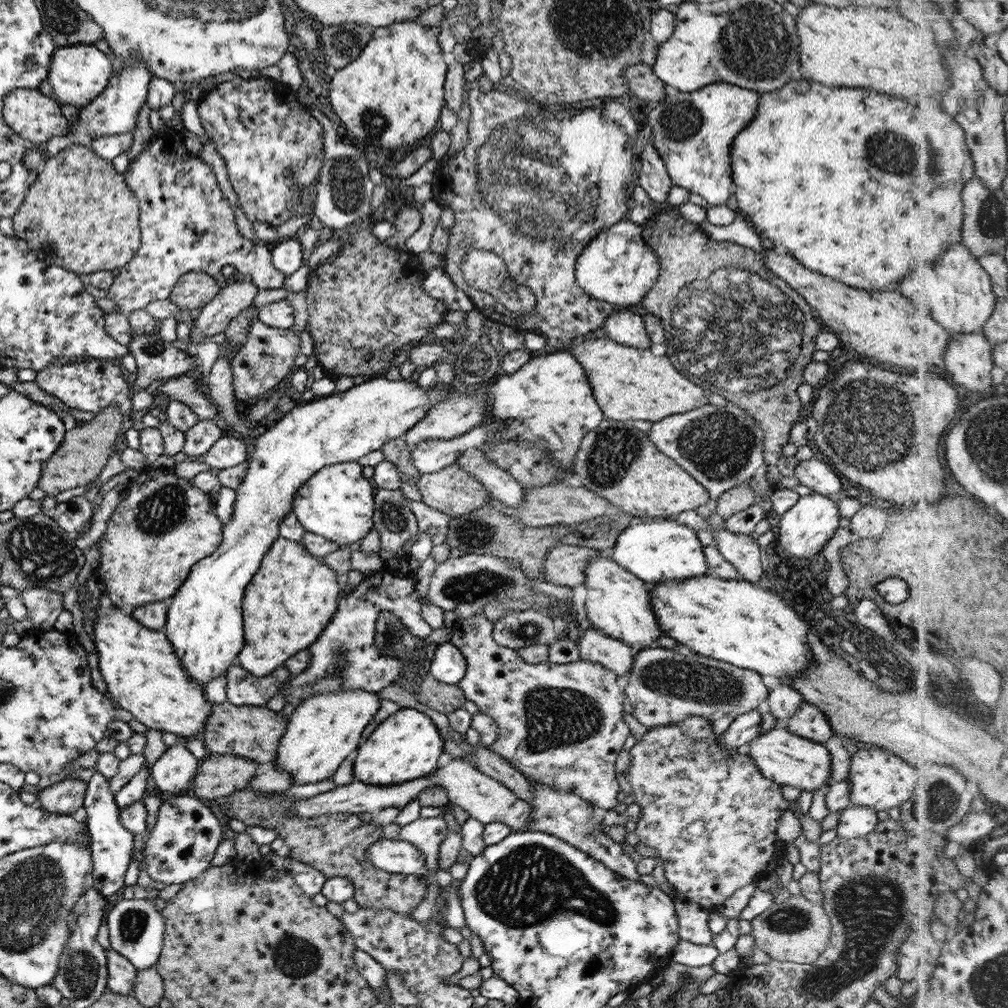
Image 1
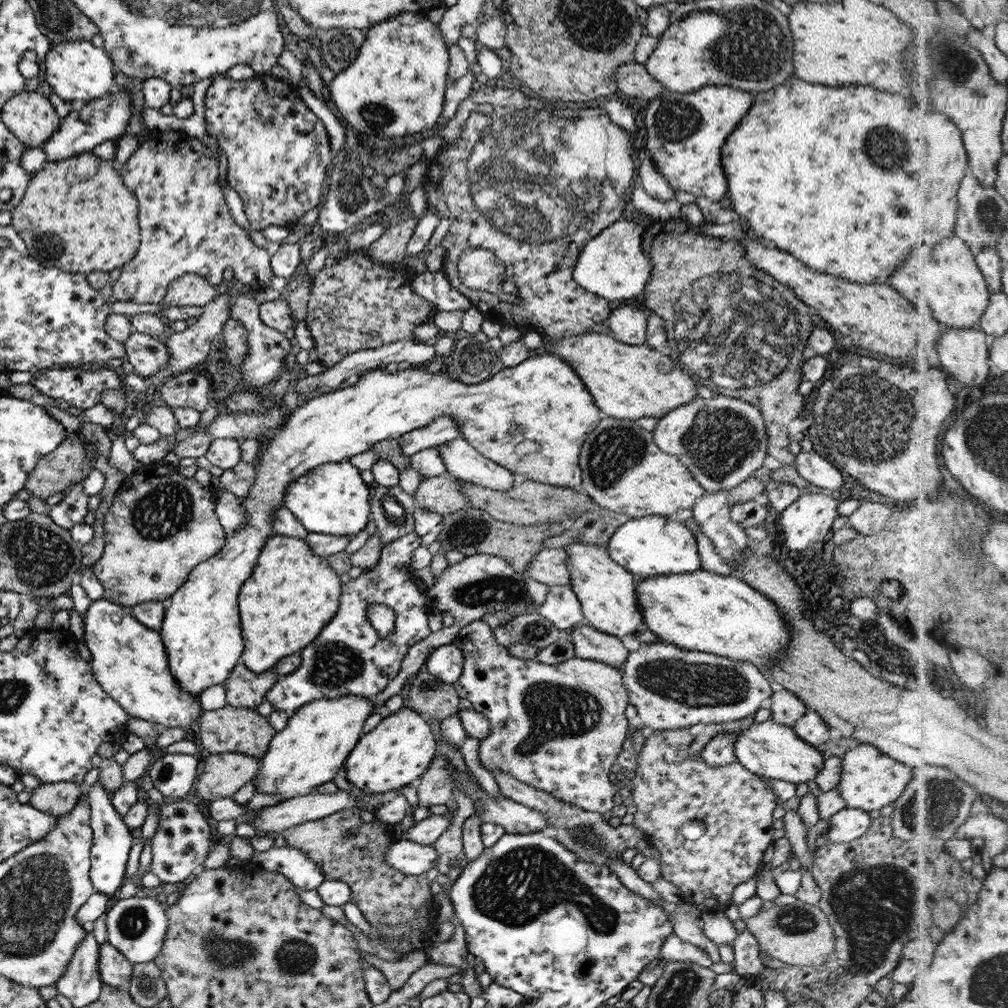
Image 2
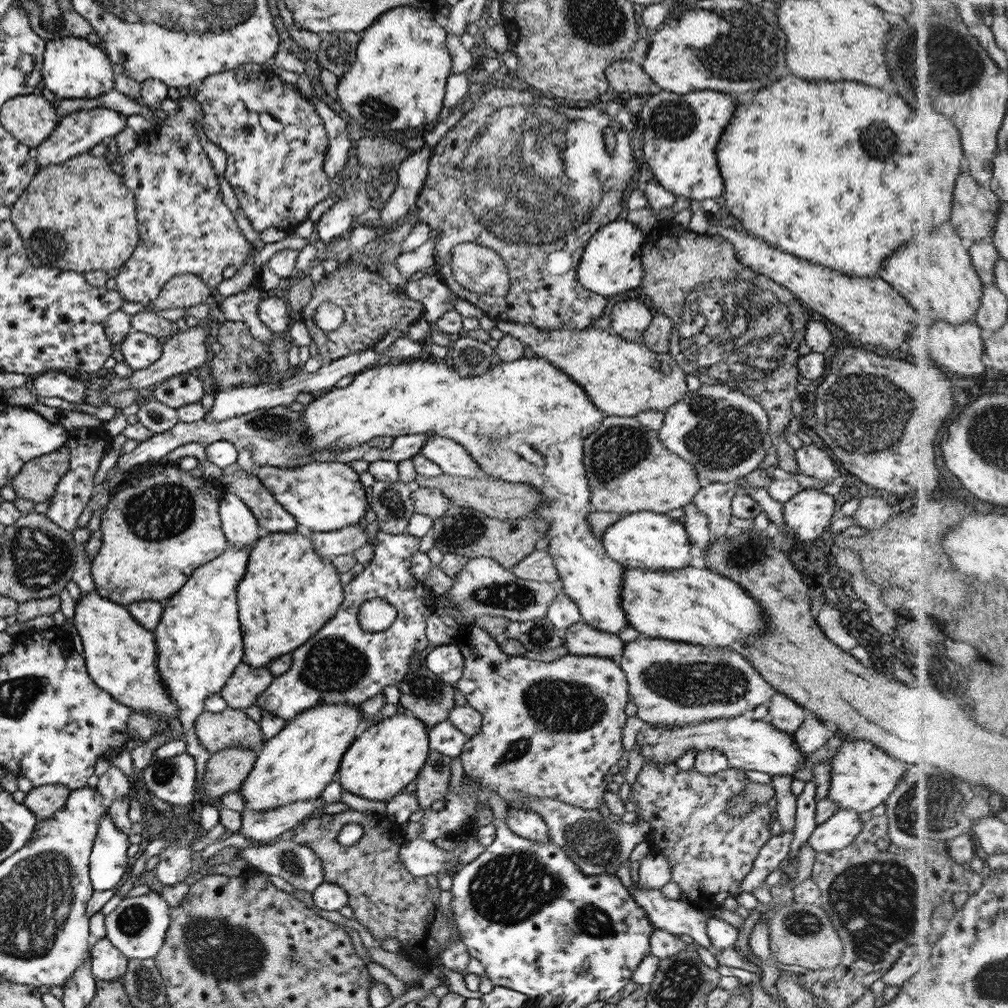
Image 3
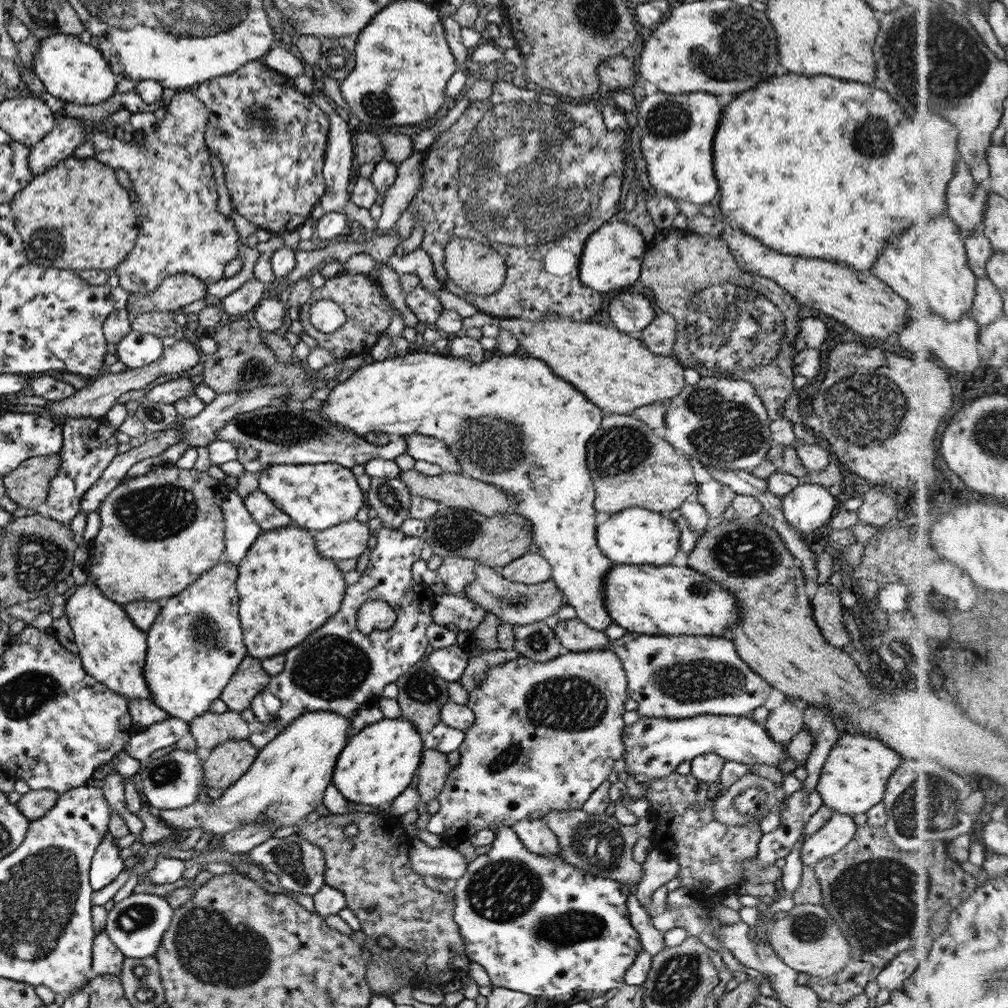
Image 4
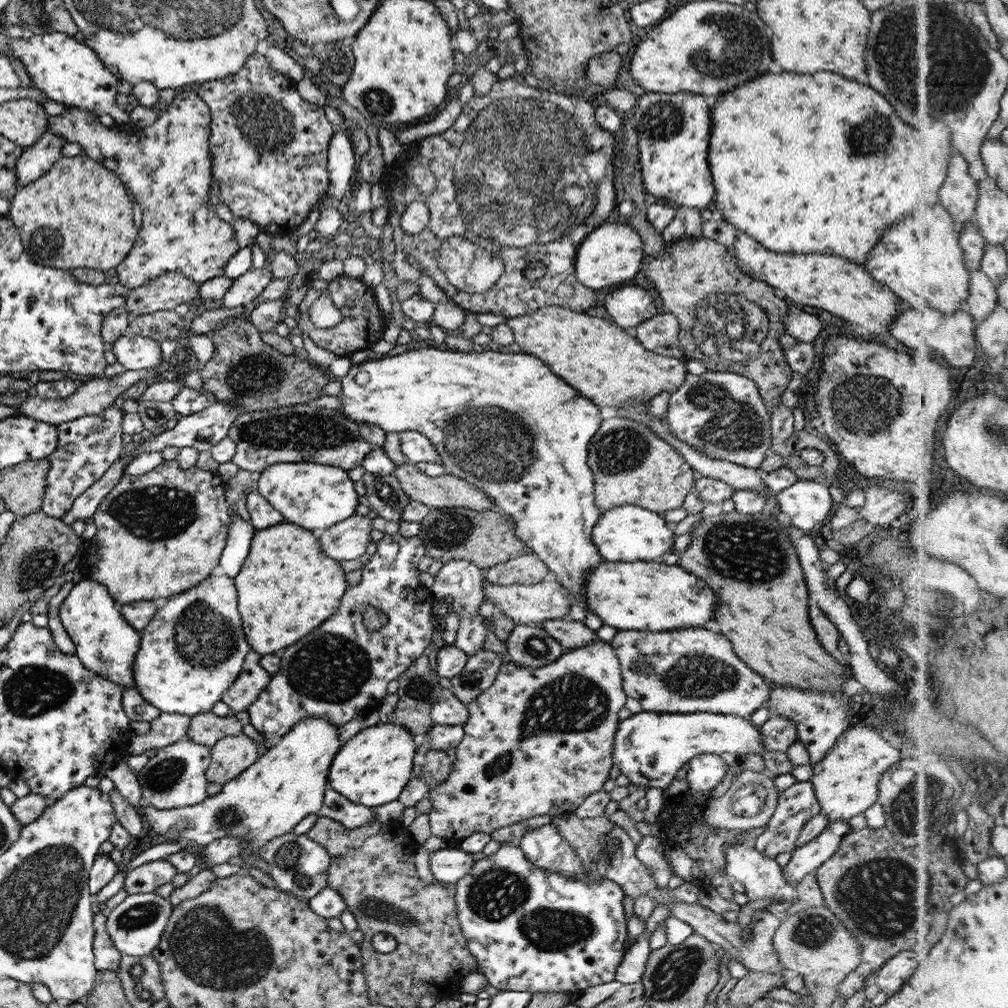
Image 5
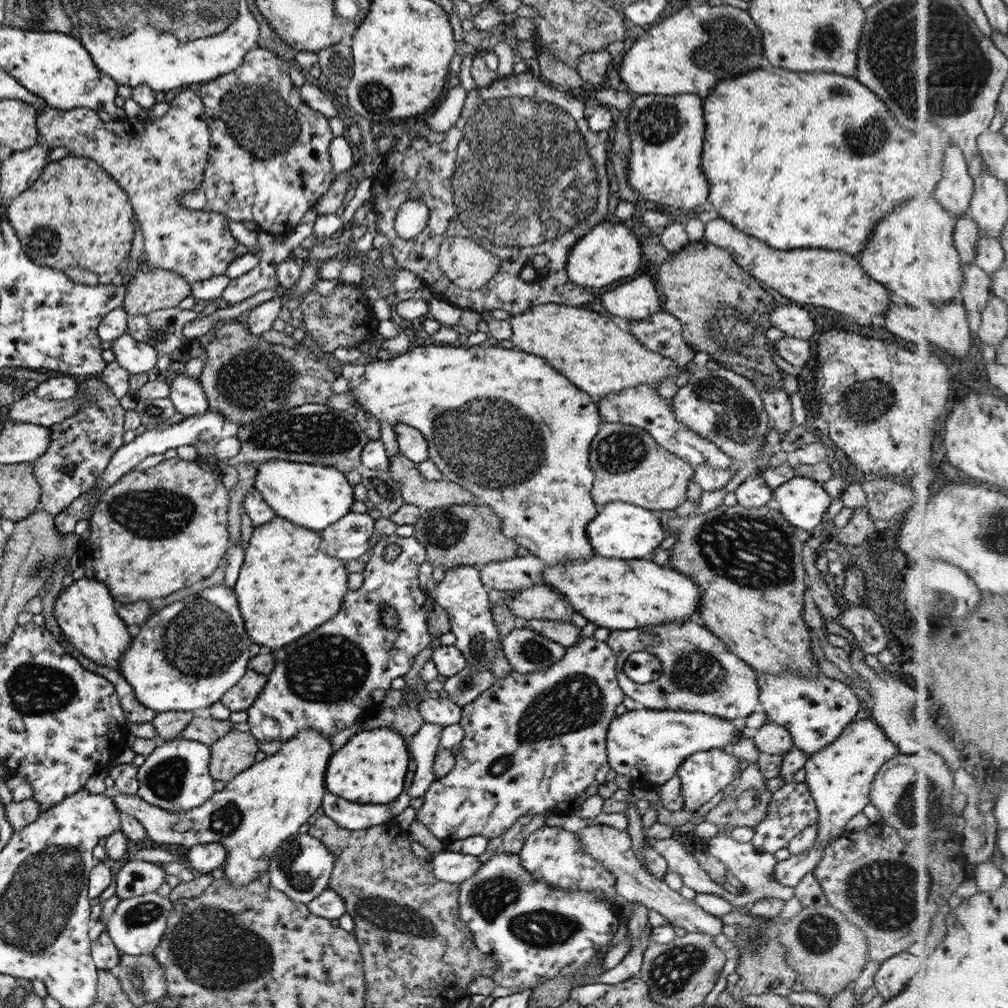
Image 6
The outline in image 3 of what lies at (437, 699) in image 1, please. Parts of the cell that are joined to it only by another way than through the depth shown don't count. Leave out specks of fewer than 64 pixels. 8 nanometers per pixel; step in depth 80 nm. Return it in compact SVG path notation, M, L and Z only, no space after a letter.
M420 662L412 666L403 675L401 680L395 683L399 692L398 705L401 711L413 715L420 720L427 730L443 722L447 718L450 708L453 708L453 686L444 683L436 674L433 674L424 663Z

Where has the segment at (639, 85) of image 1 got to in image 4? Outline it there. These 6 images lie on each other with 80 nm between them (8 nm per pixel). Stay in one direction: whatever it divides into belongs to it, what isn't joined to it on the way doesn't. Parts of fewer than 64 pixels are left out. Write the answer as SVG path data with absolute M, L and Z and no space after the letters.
M623 55L607 57L597 66L597 79L601 85L614 90L628 91L639 75L633 69L632 59L624 58Z

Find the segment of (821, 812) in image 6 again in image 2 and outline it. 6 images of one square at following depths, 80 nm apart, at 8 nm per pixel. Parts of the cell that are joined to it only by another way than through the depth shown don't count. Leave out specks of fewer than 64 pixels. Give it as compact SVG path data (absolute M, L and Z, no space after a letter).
M853 742L850 749L840 757L840 761L841 778L835 788L845 807L859 808L866 812L879 810L887 804L891 805L911 780L911 767L889 758L867 743Z

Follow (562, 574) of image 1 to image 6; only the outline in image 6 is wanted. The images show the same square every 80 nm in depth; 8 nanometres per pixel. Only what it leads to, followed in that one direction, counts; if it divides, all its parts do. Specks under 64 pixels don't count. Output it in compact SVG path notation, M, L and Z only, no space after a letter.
M514 557L489 562L477 568L480 583L487 590L517 590L540 584L545 564L536 557Z

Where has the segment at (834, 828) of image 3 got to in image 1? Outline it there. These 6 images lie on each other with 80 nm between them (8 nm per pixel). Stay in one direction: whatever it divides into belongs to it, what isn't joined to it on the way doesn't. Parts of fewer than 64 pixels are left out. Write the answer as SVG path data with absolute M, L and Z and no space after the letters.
M847 806L839 811L836 836L841 838L859 838L873 830L877 824L876 810L866 806Z

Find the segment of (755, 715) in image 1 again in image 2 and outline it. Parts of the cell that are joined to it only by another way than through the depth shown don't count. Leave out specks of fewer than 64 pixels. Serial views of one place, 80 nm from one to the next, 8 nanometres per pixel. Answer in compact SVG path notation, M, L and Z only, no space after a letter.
M749 715L744 718L728 721L725 731L721 731L717 737L714 736L700 750L699 755L704 760L704 763L715 768L730 764L733 757L732 742L740 733L738 730L741 727L746 727L748 724L752 724L753 721L754 717L749 717Z

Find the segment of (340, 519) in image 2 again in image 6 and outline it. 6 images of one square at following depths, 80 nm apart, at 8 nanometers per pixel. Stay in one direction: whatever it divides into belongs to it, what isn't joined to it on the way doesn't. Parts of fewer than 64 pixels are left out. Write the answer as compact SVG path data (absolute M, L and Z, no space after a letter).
M269 459L256 466L253 488L277 517L309 531L321 531L351 511L353 487L336 468Z

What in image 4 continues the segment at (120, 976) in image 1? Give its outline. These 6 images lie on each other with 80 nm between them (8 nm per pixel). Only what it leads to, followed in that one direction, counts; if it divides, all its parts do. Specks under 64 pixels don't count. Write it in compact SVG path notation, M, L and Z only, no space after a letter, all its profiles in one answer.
M101 931L94 936L91 955L91 977L117 975L121 972L123 955L109 940L107 933Z

